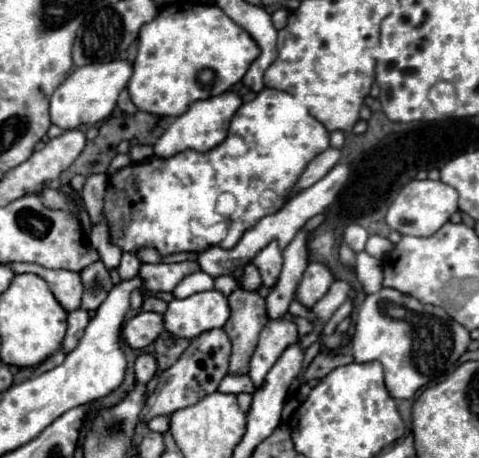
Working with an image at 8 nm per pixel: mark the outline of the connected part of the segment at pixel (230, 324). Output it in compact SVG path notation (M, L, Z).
M237 288L229 296L231 316L223 330L227 332L233 352L229 362L229 374L249 374L249 360L257 348L259 332L269 322L265 300L257 292Z

